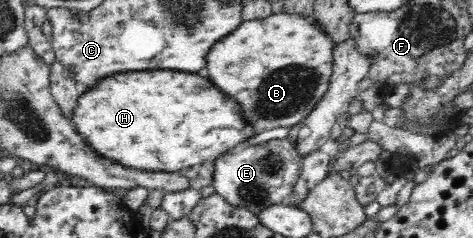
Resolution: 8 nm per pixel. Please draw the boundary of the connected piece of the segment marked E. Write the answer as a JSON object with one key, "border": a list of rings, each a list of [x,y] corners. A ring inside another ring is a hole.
{"border":[[[271,139],[261,145],[242,147],[217,157],[212,183],[214,191],[231,205],[259,214],[271,205],[283,204],[283,200],[290,196],[302,170],[302,158],[289,139]]]}

